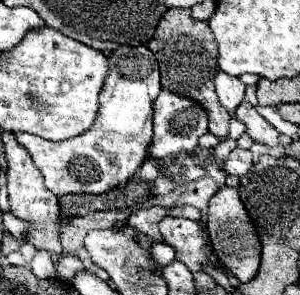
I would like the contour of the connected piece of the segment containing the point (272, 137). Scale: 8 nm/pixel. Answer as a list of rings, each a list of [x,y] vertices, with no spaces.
[[[243,102],[243,104],[235,110],[235,118],[245,124],[245,132],[247,132],[255,142],[267,144],[267,146],[279,146],[281,134],[279,134],[263,116],[259,116],[259,112],[257,112],[249,102]]]

